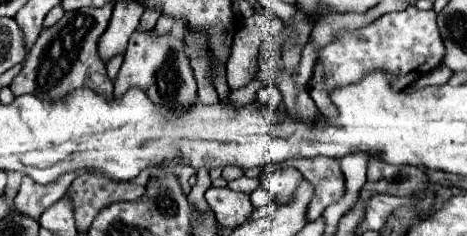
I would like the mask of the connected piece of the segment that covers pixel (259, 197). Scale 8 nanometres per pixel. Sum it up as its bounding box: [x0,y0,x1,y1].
[250,187,272,209]

